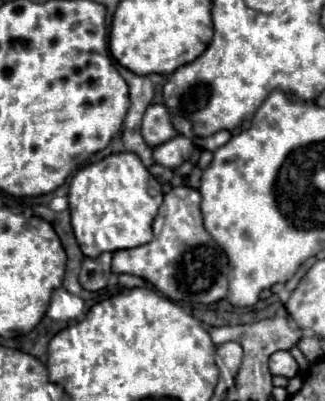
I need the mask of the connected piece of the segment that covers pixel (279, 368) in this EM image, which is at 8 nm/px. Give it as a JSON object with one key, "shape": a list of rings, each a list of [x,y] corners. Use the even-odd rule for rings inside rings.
{"shape":[[[275,352],[269,358],[269,370],[273,376],[285,376],[285,378],[295,378],[299,374],[299,366],[291,352]]]}

